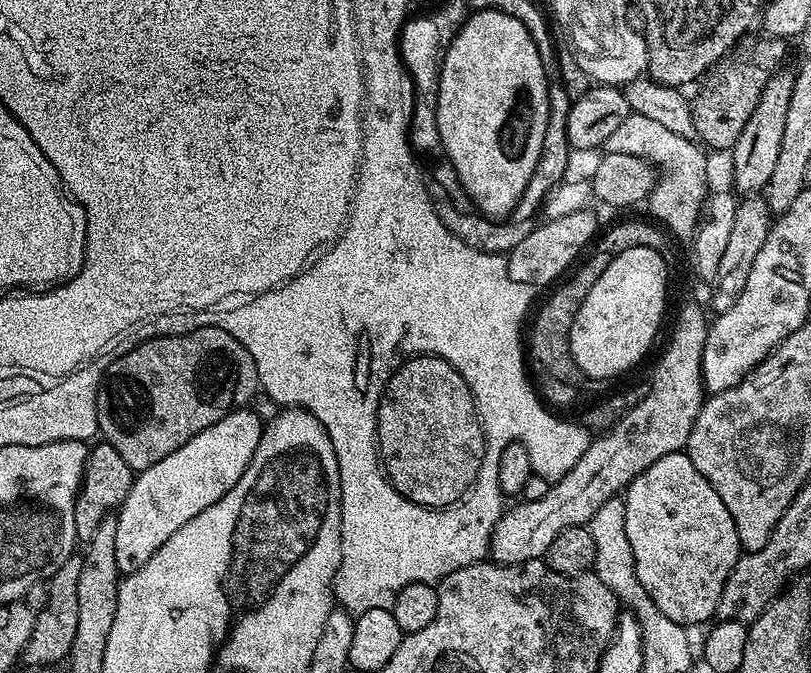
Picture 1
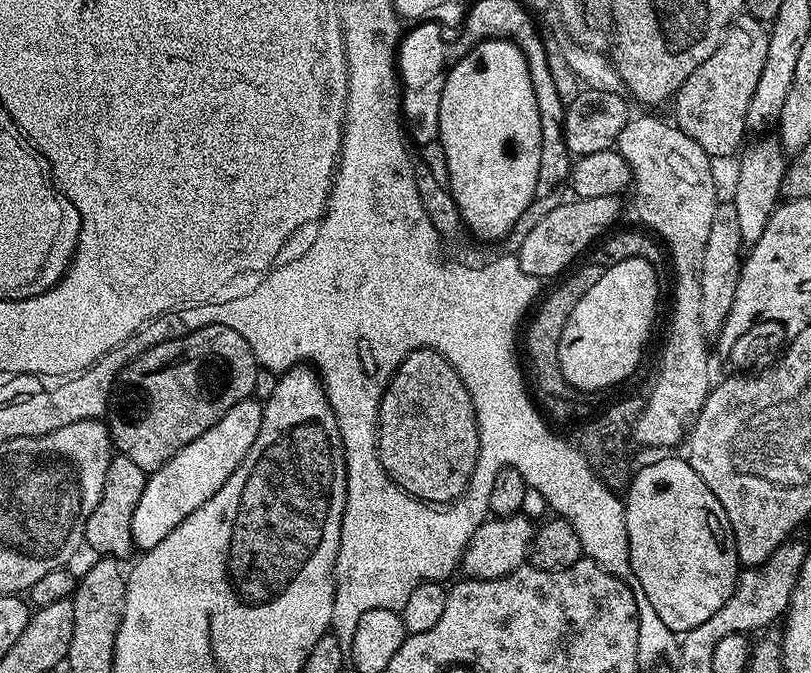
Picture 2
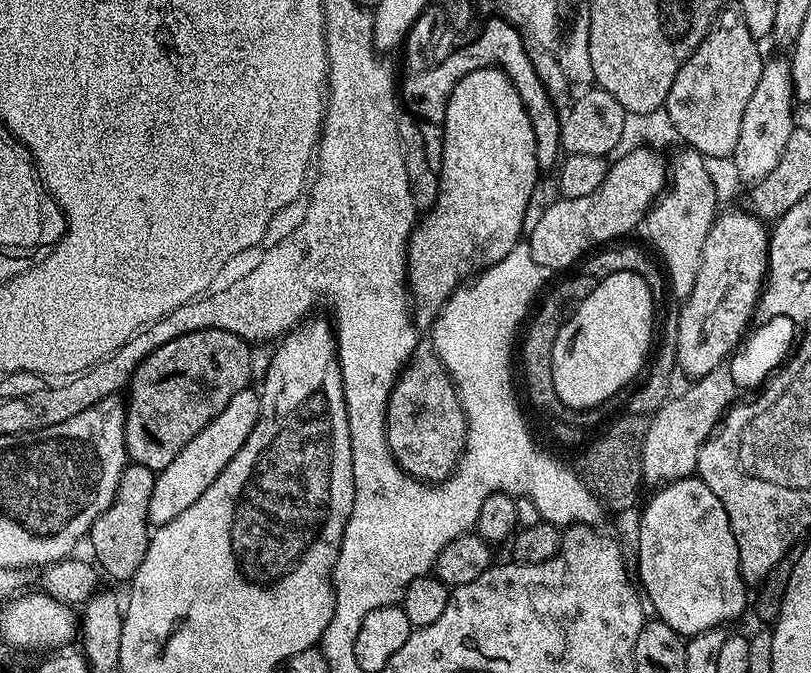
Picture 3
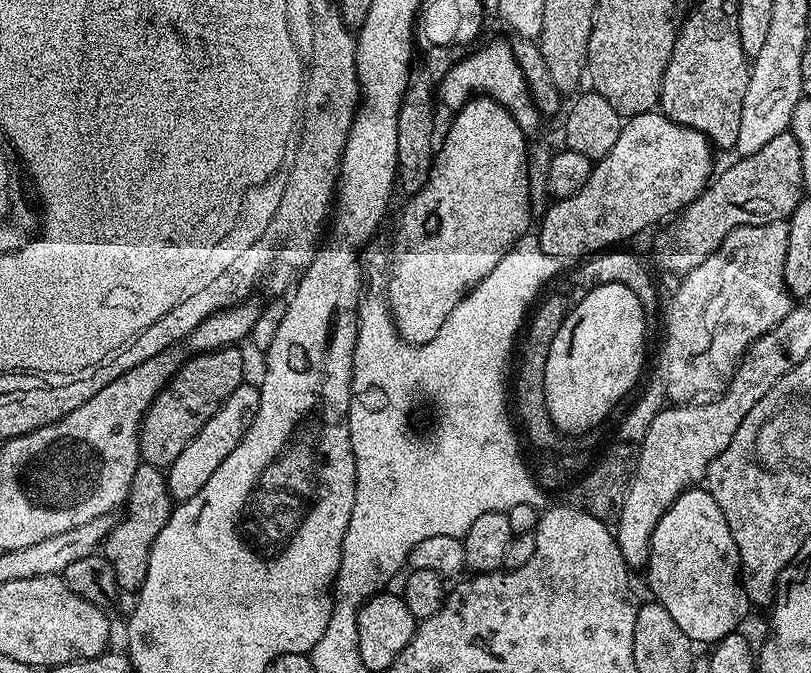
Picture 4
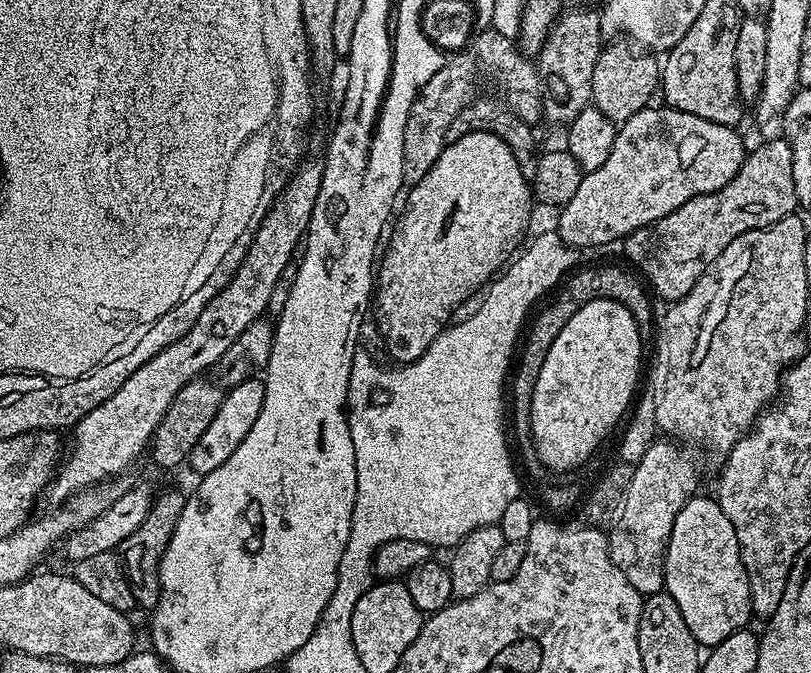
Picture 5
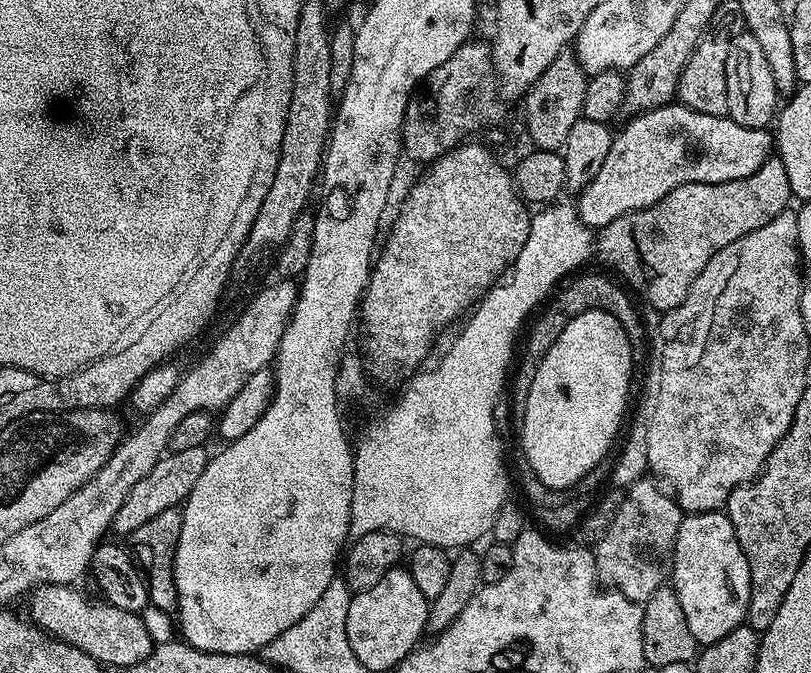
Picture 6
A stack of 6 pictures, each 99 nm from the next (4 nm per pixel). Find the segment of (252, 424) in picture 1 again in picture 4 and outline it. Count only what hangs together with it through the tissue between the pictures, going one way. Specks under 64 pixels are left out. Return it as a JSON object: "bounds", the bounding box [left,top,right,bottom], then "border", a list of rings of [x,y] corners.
{"bounds":[166,382,259,501],"border":[[[245,382],[238,386],[238,390],[234,390],[234,394],[230,394],[230,398],[226,398],[226,402],[222,402],[218,414],[214,414],[214,418],[210,418],[210,422],[206,422],[206,426],[198,430],[190,446],[186,446],[186,450],[182,450],[182,454],[178,454],[178,458],[174,458],[174,462],[166,470],[168,493],[172,495],[173,501],[194,498],[194,494],[198,494],[198,490],[206,486],[206,481],[214,474],[214,470],[218,470],[218,466],[226,462],[230,450],[234,450],[234,446],[242,442],[246,430],[250,430],[254,418],[258,418],[259,401],[259,387],[255,383]]]}

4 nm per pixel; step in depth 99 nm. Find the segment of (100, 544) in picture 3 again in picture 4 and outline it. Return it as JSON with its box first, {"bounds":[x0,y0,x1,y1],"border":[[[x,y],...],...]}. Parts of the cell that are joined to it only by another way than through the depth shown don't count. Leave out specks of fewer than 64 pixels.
{"bounds":[102,463,174,593],"border":[[[141,463],[138,470],[134,470],[134,482],[130,482],[128,499],[123,505],[124,517],[113,523],[110,534],[104,539],[102,555],[114,566],[114,578],[118,582],[121,593],[139,593],[144,585],[146,570],[150,566],[150,550],[162,534],[162,526],[170,518],[174,501],[168,493],[168,478],[161,469]]]}

